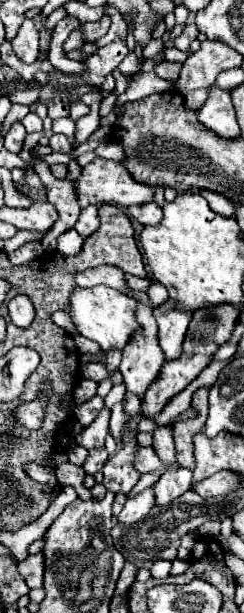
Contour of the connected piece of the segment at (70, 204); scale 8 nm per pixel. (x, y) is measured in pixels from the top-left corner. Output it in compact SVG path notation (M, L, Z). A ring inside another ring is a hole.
M32 150L32 158L36 160L34 162L36 174L48 186L48 200L56 206L56 212L58 212L58 220L42 238L42 248L44 248L44 252L56 252L58 236L72 230L78 220L78 214L80 214L80 206L78 206L76 190L74 190L74 180L56 180L50 174L48 164L34 150Z

